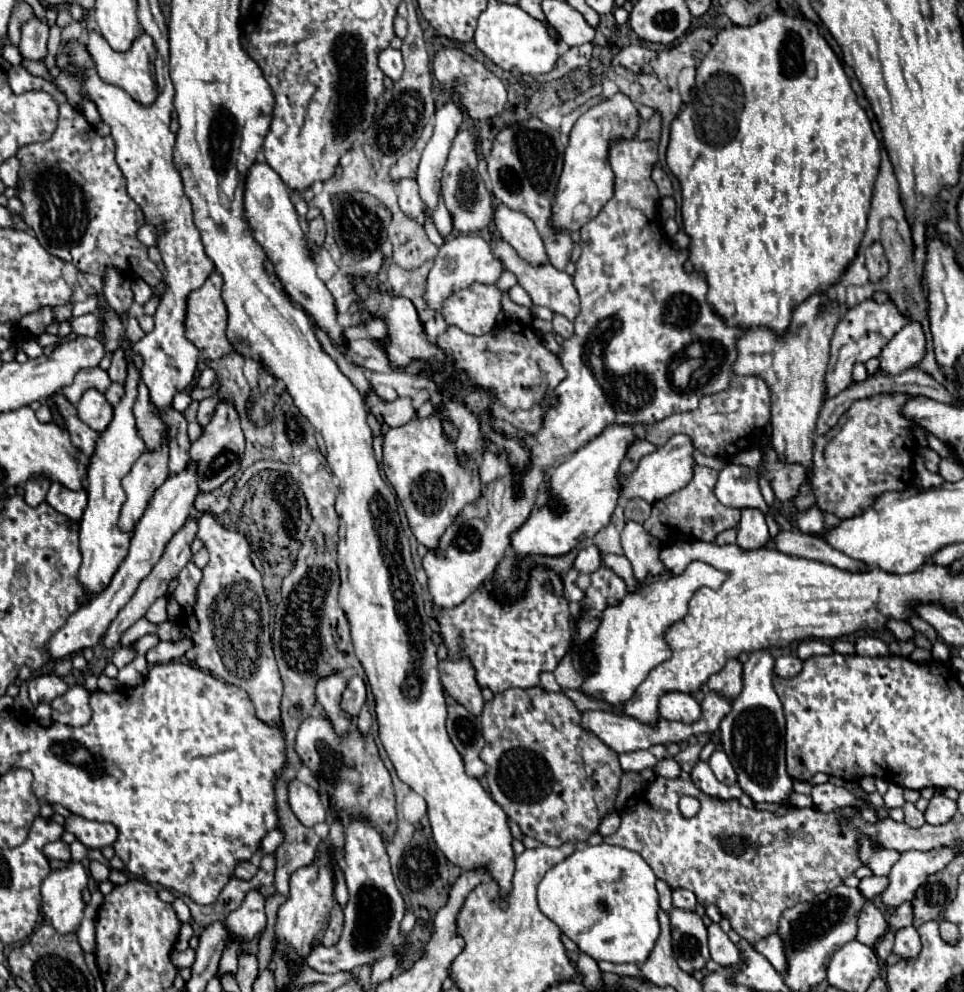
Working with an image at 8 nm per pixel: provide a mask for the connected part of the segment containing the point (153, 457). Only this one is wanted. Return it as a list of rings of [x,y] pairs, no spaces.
[[[167,441],[163,443],[161,451],[149,453],[145,451],[133,469],[123,477],[121,485],[125,489],[127,501],[121,507],[121,517],[119,517],[119,529],[125,533],[135,531],[137,521],[145,513],[145,507],[149,505],[149,499],[153,497],[153,491],[161,487],[161,483],[167,479],[169,469],[167,469]]]

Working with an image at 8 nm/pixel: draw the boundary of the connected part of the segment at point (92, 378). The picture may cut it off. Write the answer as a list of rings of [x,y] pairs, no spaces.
[[[89,367],[89,369],[81,369],[75,375],[75,383],[63,389],[63,395],[75,405],[77,399],[91,387],[99,389],[101,393],[105,393],[105,389],[111,385],[111,379],[107,377],[107,371],[103,371],[101,367]]]

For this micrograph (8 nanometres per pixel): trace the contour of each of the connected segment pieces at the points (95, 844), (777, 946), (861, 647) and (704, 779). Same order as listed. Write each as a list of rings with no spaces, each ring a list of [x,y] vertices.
[[[71,815],[69,819],[65,819],[65,831],[73,833],[85,847],[93,847],[93,849],[109,847],[117,839],[115,825],[101,823],[101,821],[89,821],[79,815]]]
[[[769,935],[769,937],[761,939],[761,941],[757,941],[753,947],[755,947],[759,953],[763,953],[763,955],[769,959],[769,963],[771,963],[779,973],[785,973],[785,969],[787,969],[785,951],[783,951],[783,943],[781,943],[781,939],[779,939],[777,935]]]
[[[867,635],[867,637],[857,639],[855,653],[857,655],[863,655],[863,657],[885,657],[889,653],[889,649],[887,649],[887,643],[885,641]]]
[[[699,761],[693,767],[691,777],[693,777],[693,783],[697,785],[697,789],[701,789],[705,795],[713,795],[717,799],[739,799],[743,795],[743,791],[739,789],[737,783],[735,785],[719,783],[705,761]]]

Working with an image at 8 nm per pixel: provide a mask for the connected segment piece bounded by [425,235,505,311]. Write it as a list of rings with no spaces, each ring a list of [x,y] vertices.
[[[457,235],[453,239],[447,239],[445,245],[439,249],[439,255],[435,257],[435,265],[427,277],[427,293],[425,293],[425,301],[429,307],[433,307],[435,311],[441,309],[441,303],[455,291],[469,287],[471,283],[479,281],[479,283],[495,283],[501,273],[505,271],[501,259],[497,259],[493,255],[491,245],[479,237],[479,235]]]

